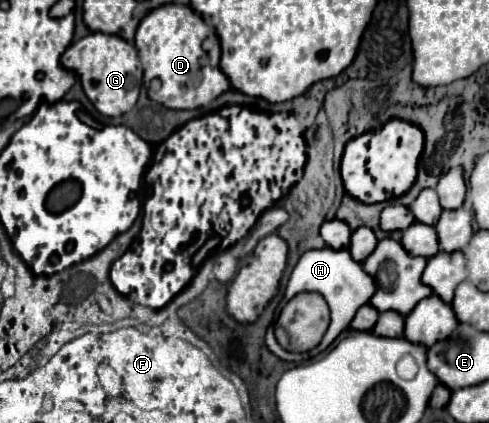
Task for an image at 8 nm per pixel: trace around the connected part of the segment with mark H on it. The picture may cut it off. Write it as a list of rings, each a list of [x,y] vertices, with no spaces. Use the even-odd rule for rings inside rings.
[[[326,246],[322,250],[308,250],[308,252],[302,254],[302,258],[298,260],[298,264],[294,266],[294,270],[290,274],[282,303],[287,304],[292,296],[296,296],[296,292],[320,292],[324,296],[324,300],[328,300],[328,306],[332,308],[332,324],[328,326],[328,332],[324,336],[322,344],[316,346],[312,352],[294,354],[294,352],[288,352],[284,348],[280,348],[280,344],[276,344],[276,338],[272,336],[272,330],[268,330],[266,332],[266,346],[270,348],[270,352],[274,352],[278,358],[282,358],[286,362],[308,362],[316,354],[324,352],[336,340],[336,336],[344,328],[348,328],[356,310],[360,306],[364,306],[374,296],[376,282],[372,280],[372,276],[368,276],[368,272],[364,272],[360,262],[352,260],[352,256],[346,248],[334,250],[334,248]]]

